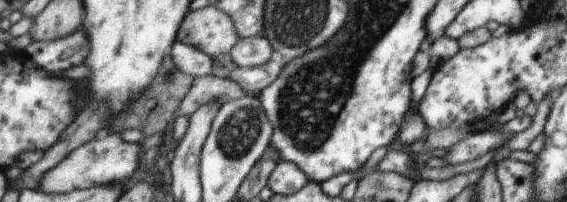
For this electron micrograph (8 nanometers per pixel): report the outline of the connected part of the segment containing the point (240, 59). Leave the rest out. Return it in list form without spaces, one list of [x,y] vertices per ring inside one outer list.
[[[265,36],[241,37],[230,54],[233,66],[252,68],[268,62],[273,50],[270,41]]]

